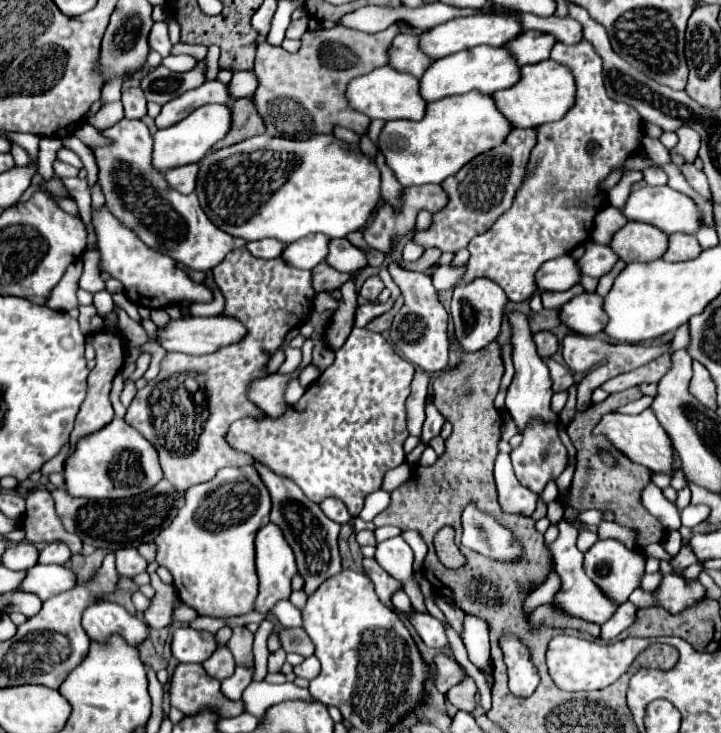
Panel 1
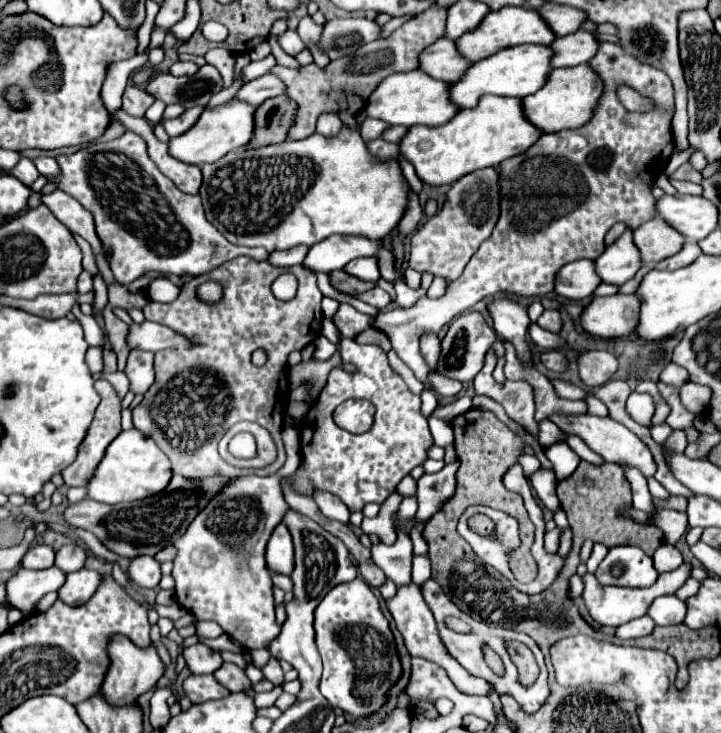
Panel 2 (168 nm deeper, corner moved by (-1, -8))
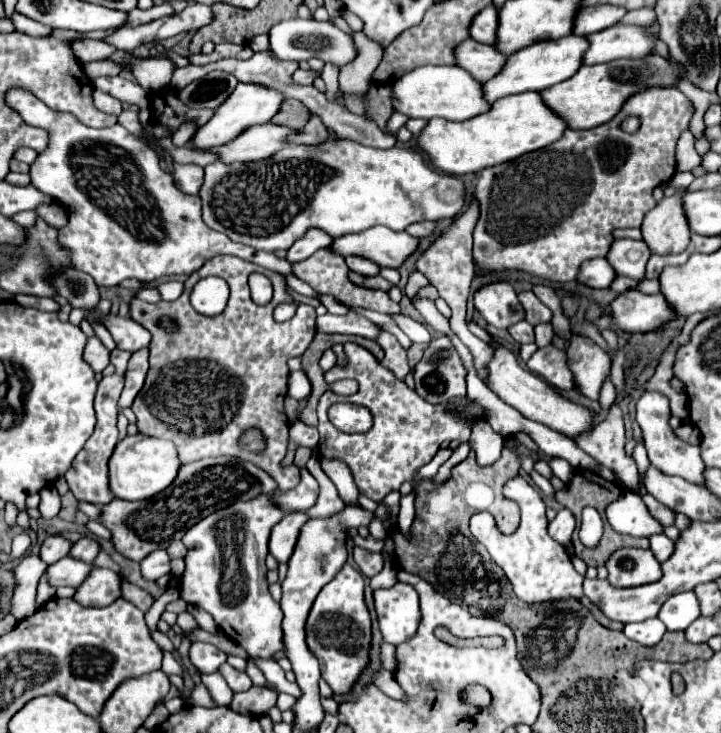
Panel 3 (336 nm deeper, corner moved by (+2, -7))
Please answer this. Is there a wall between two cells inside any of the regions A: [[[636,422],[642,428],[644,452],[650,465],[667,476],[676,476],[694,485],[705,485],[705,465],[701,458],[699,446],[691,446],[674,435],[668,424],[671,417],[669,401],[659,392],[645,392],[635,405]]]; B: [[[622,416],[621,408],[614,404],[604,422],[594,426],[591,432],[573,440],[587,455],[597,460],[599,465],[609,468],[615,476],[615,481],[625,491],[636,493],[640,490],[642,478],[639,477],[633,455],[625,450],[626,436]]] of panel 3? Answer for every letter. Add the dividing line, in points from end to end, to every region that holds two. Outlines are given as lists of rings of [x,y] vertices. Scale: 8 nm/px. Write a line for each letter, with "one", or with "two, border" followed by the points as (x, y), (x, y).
A: one
B: one

